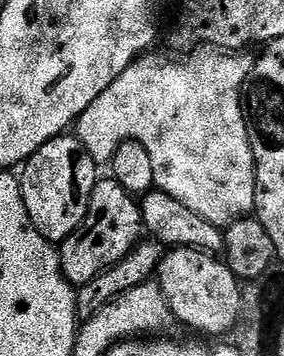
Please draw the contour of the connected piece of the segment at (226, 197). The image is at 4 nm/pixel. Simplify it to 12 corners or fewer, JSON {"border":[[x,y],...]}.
{"border":[[136,59],[74,123],[227,228],[256,209],[253,59]]}

